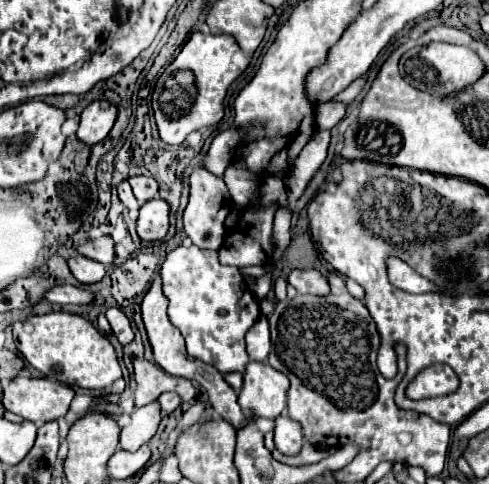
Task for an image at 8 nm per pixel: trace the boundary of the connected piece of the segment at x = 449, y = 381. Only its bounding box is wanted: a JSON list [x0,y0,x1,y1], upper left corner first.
[406,364,459,400]

